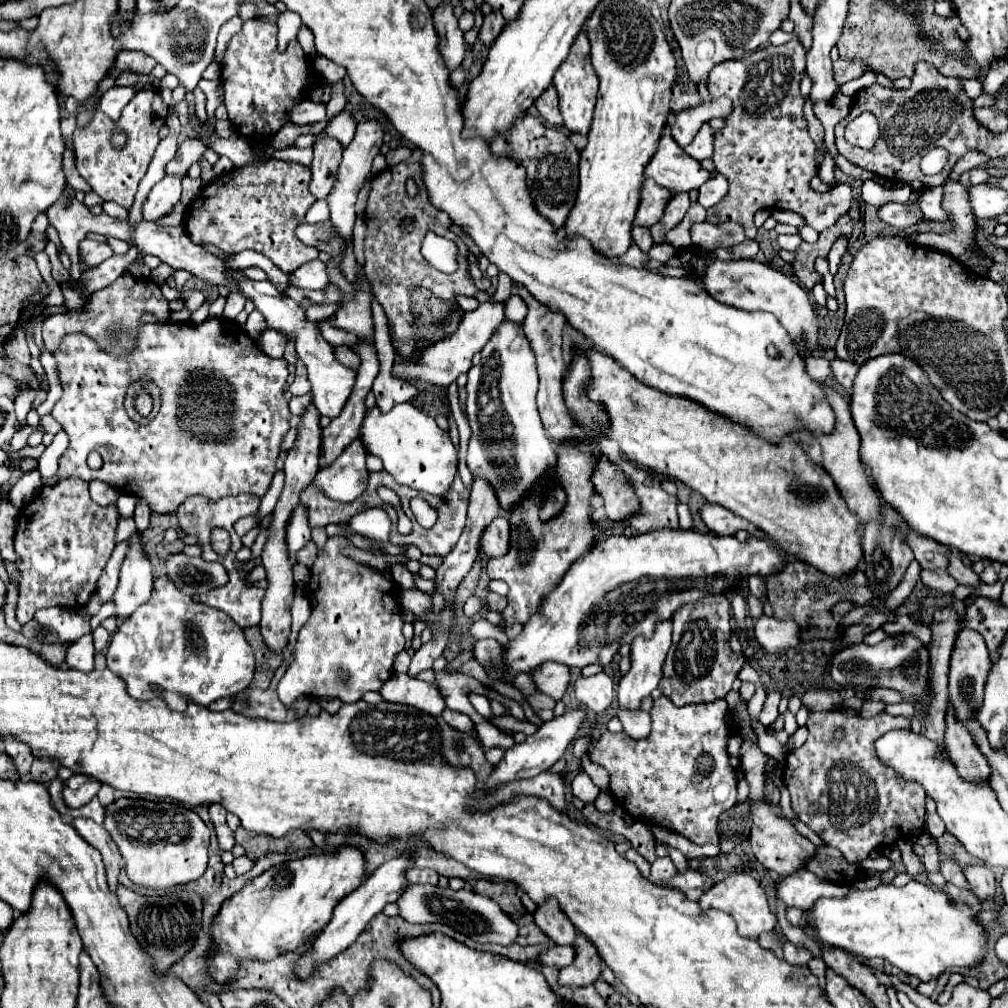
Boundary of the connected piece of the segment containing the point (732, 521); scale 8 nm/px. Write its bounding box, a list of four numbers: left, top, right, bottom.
[701,503,763,535]

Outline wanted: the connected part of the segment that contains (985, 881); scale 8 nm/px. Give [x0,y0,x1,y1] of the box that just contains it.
[963,865,995,899]

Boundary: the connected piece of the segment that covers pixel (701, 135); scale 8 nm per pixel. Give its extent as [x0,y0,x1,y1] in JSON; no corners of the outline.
[685,123,713,161]

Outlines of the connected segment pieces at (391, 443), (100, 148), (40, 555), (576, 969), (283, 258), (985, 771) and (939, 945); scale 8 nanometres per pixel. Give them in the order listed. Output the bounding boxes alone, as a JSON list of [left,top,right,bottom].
[[361,403,457,495],[73,89,169,209],[13,479,119,623],[559,935,601,987],[185,161,319,273],[945,713,989,779],[807,881,985,981]]

